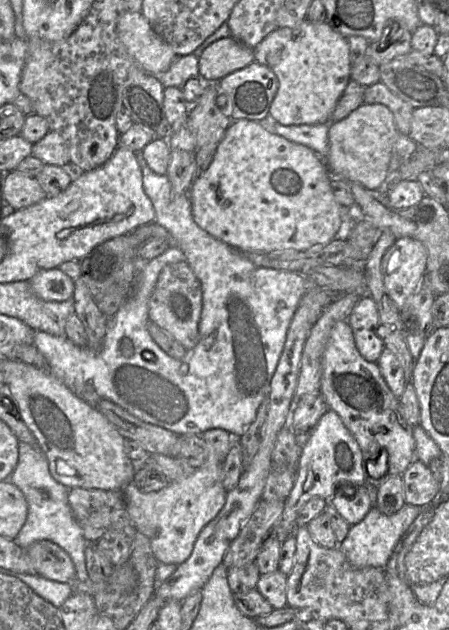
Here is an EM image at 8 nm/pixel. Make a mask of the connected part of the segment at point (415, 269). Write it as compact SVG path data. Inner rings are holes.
M402 237L389 248L381 262L387 294L402 309L426 272L428 253L418 240Z

